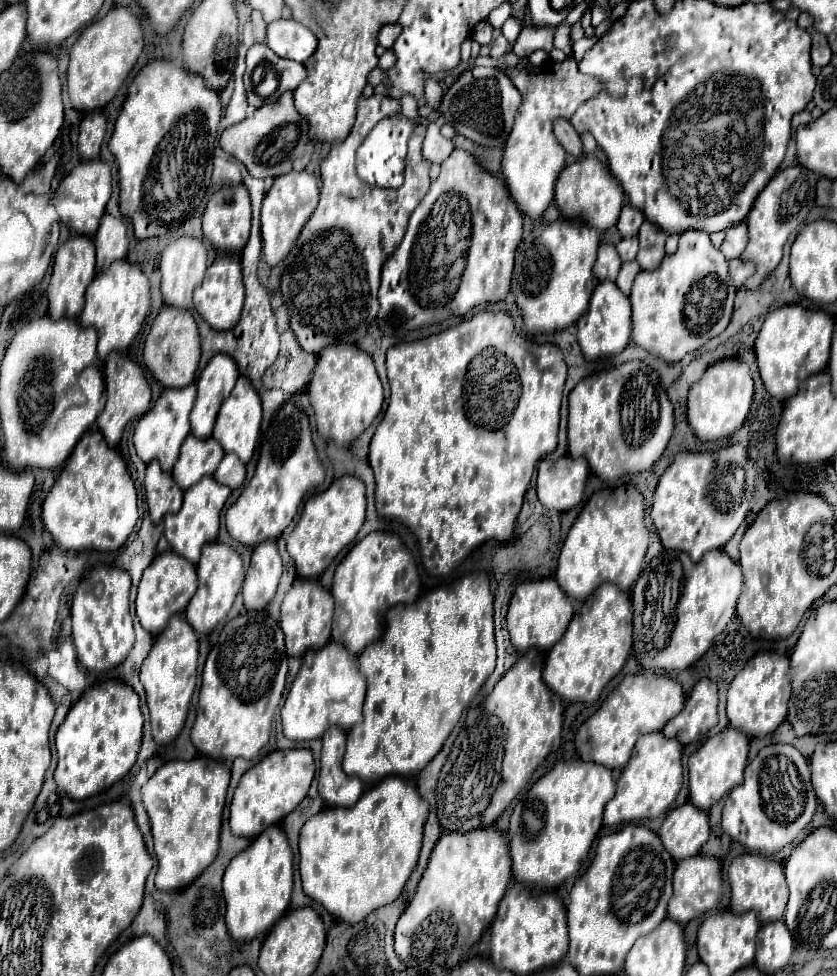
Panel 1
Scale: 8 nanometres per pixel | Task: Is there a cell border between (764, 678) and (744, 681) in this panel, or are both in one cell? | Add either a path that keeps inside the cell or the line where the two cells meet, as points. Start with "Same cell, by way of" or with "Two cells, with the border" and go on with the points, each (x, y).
Same cell, by way of (754, 677)

